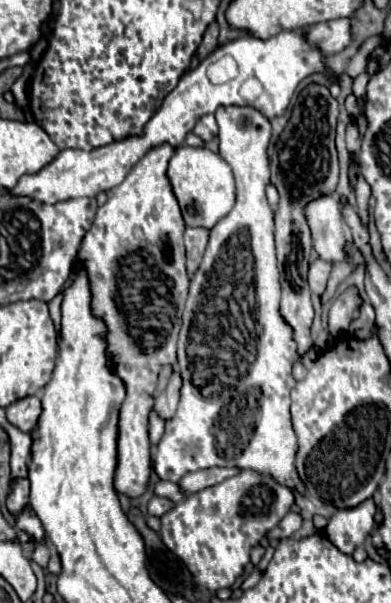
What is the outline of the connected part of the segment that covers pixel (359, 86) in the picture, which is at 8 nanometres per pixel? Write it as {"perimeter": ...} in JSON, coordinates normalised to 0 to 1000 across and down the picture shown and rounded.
{"perimeter":[[[923,119],[913,129],[908,129],[908,136],[903,136],[903,156],[908,156],[908,163],[913,163],[913,176],[918,179],[928,179],[928,172],[934,172],[934,149],[939,149],[939,133],[949,129],[949,123],[944,119]]]}

